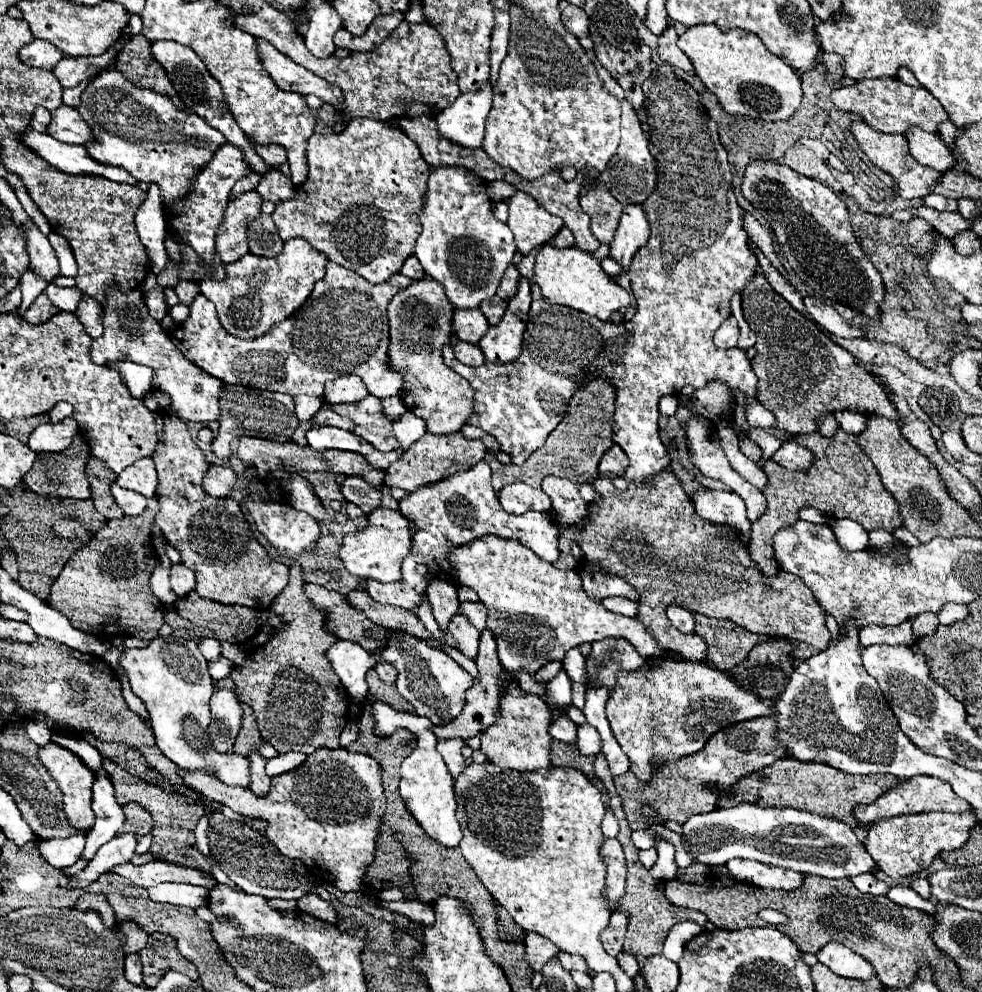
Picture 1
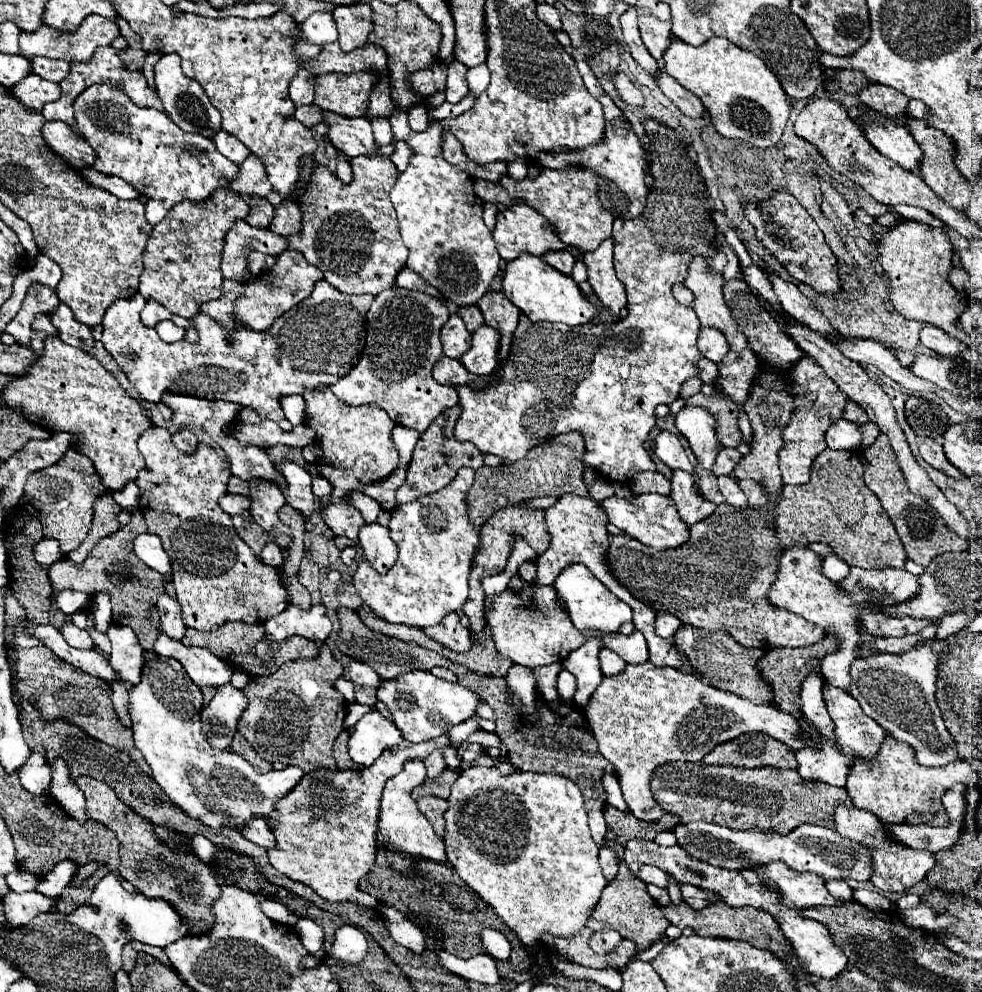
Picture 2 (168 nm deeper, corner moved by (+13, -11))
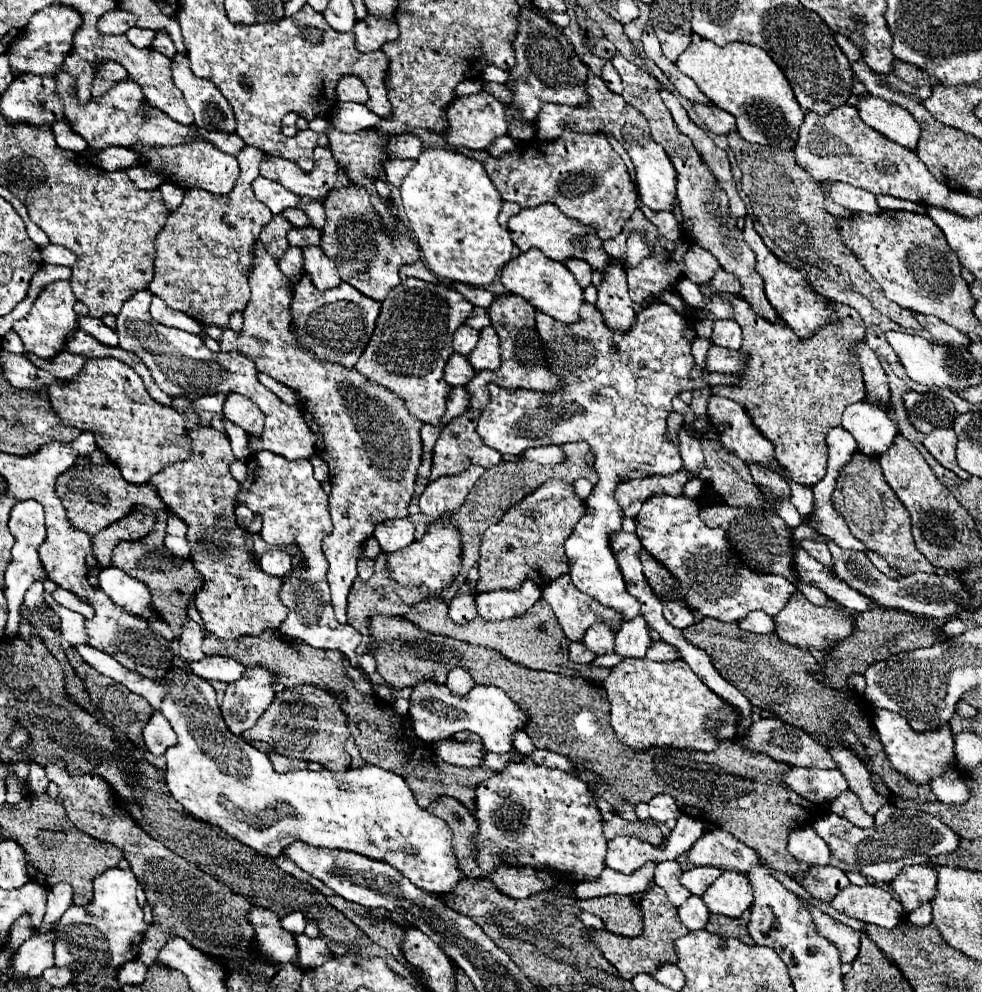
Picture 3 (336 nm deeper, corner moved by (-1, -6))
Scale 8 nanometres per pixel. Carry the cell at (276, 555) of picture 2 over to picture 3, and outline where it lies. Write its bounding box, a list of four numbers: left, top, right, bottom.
[258,548,292,578]

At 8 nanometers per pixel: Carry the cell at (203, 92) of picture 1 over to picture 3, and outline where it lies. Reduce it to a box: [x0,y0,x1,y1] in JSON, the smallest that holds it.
[172,54,236,132]

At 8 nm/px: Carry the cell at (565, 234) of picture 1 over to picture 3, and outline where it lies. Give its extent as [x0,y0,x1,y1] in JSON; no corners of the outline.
[566,260,592,288]

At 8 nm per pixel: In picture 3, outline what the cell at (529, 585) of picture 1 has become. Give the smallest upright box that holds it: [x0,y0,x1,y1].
[646,642,680,662]

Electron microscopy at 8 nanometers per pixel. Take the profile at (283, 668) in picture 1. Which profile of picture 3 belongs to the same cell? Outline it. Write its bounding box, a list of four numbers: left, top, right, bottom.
[242,684,350,770]

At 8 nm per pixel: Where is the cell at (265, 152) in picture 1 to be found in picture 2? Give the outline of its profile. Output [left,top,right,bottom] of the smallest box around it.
[212,131,250,165]

